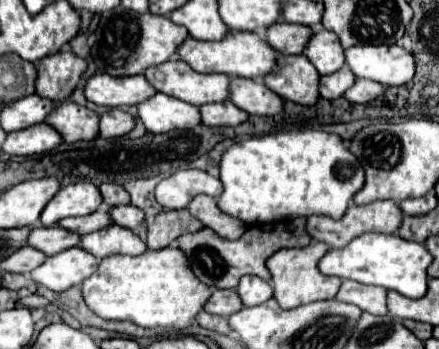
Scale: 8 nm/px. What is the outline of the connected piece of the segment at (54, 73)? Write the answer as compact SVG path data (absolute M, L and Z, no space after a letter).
M58 52L38 62L36 94L54 102L64 102L72 96L88 62L74 52Z

